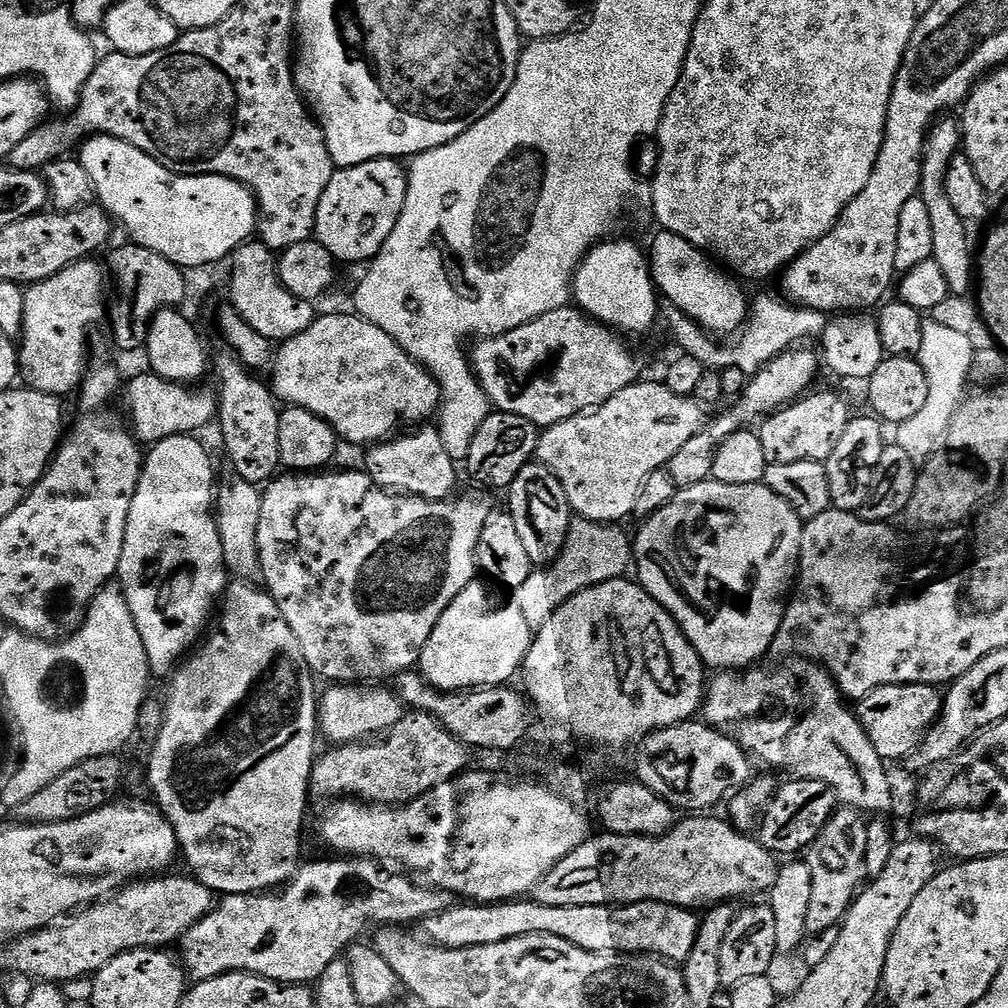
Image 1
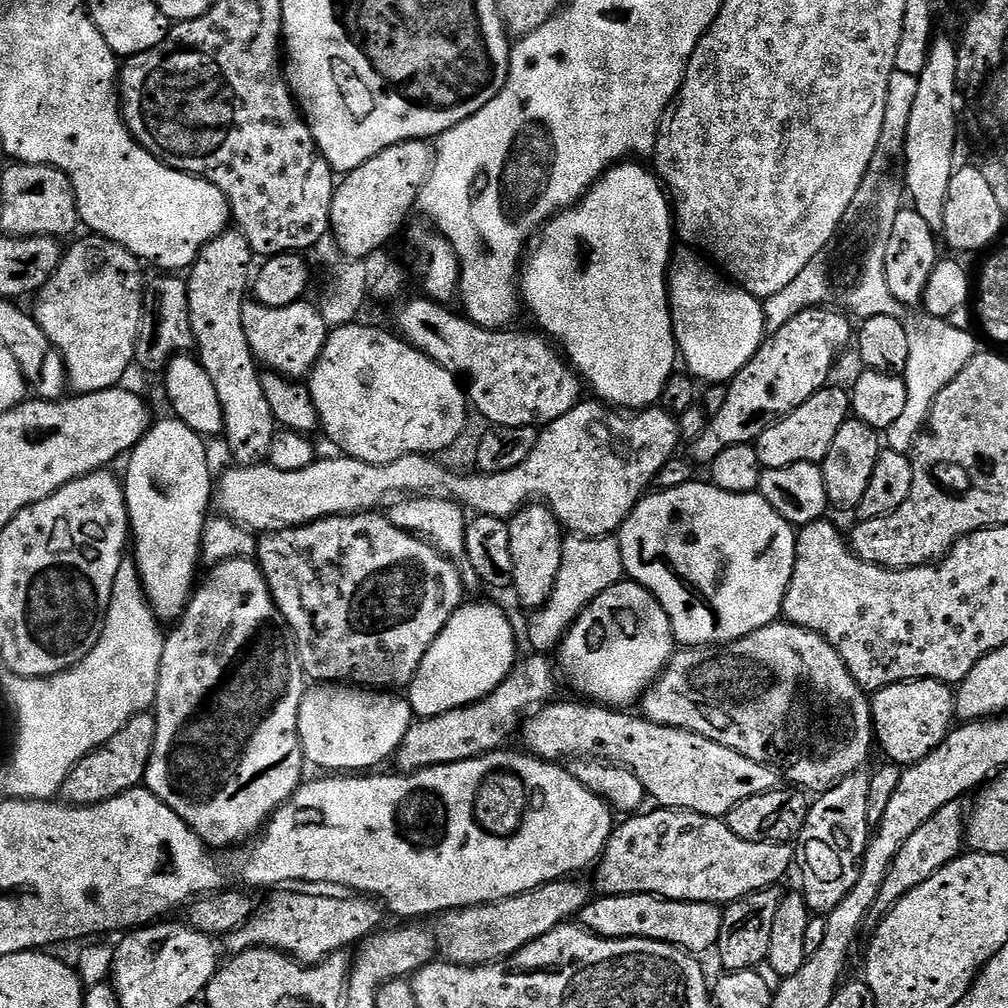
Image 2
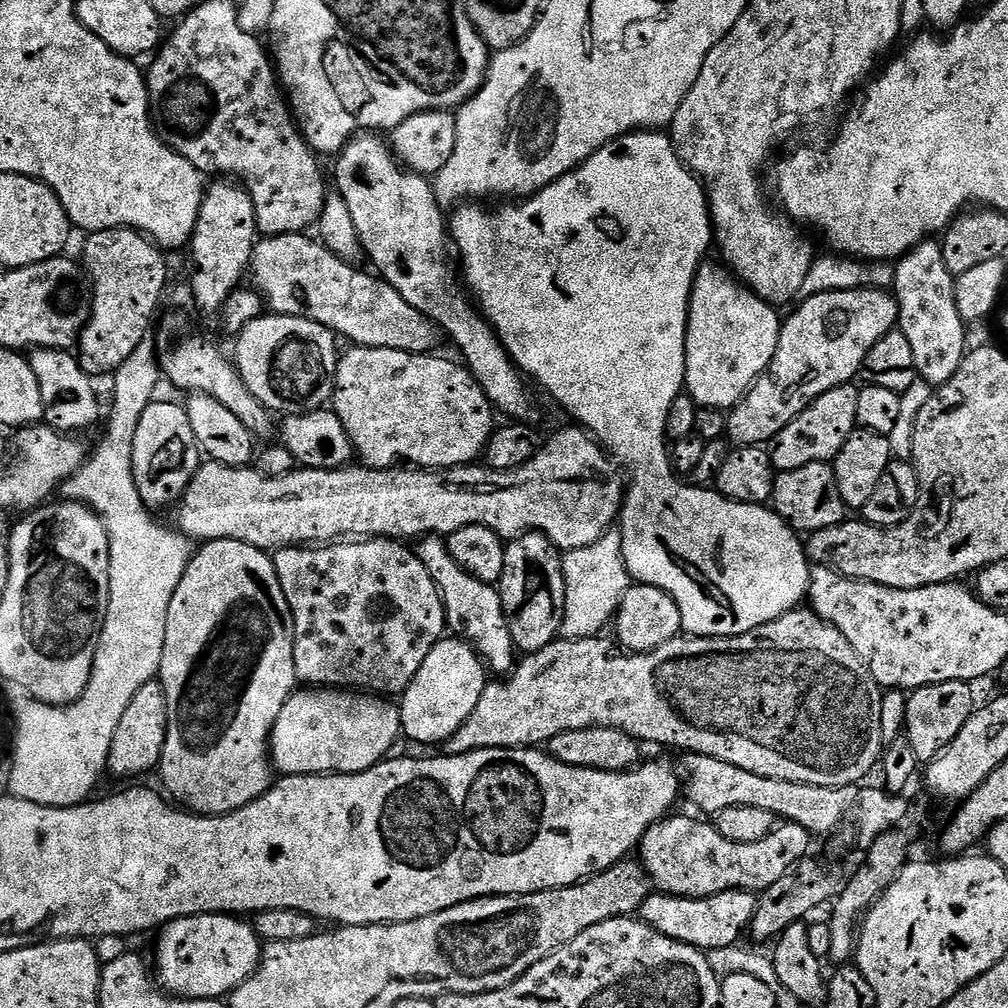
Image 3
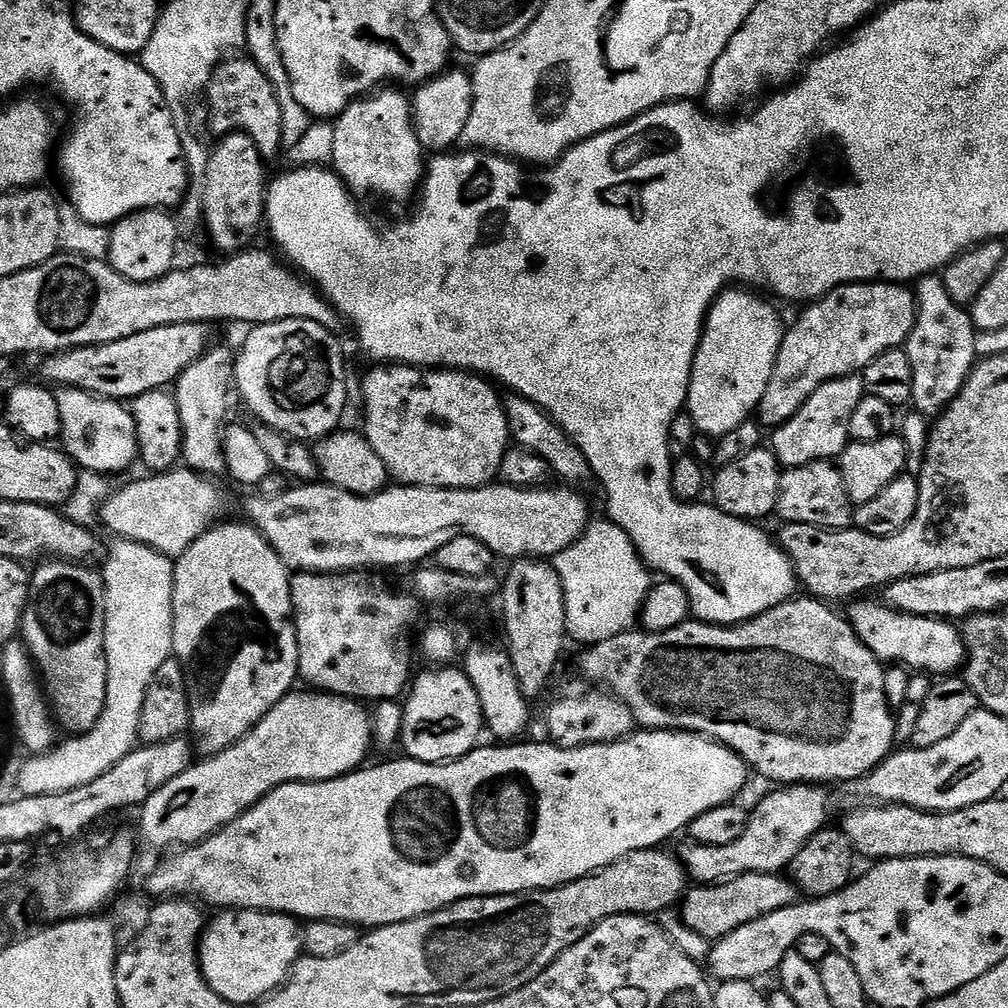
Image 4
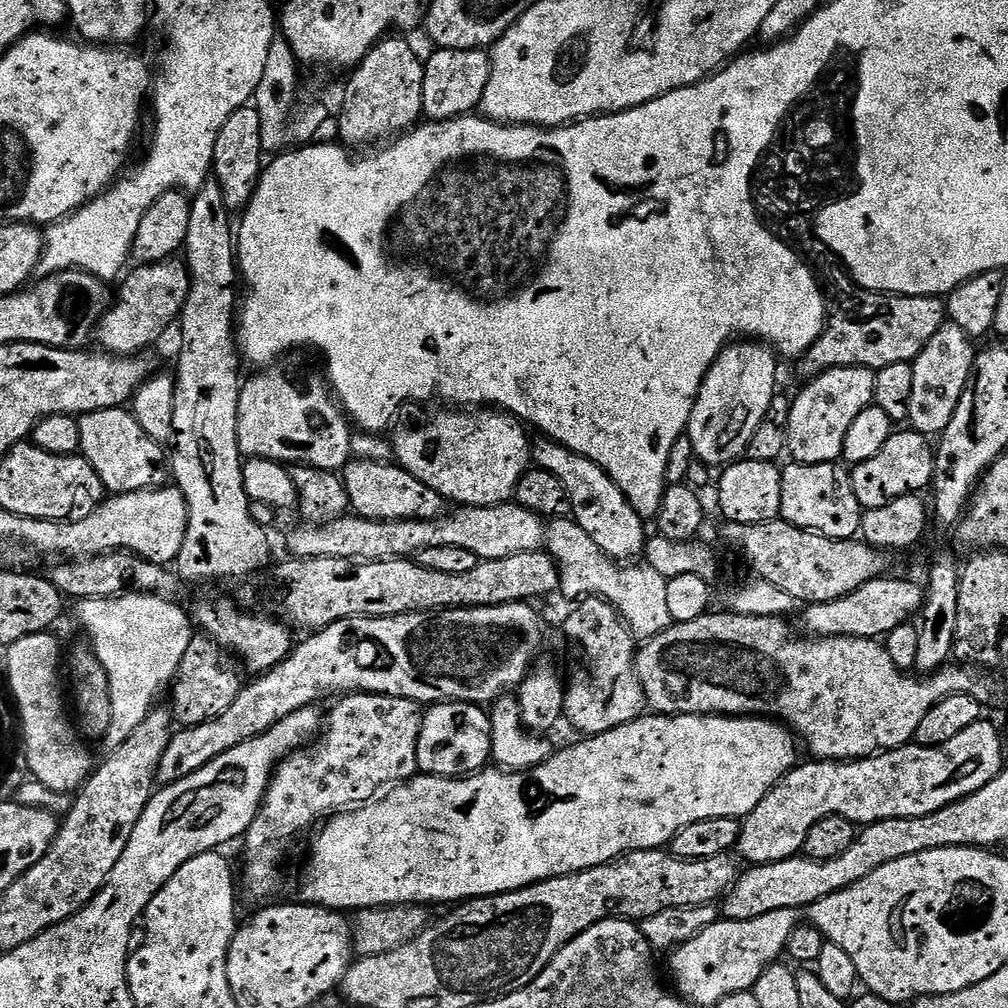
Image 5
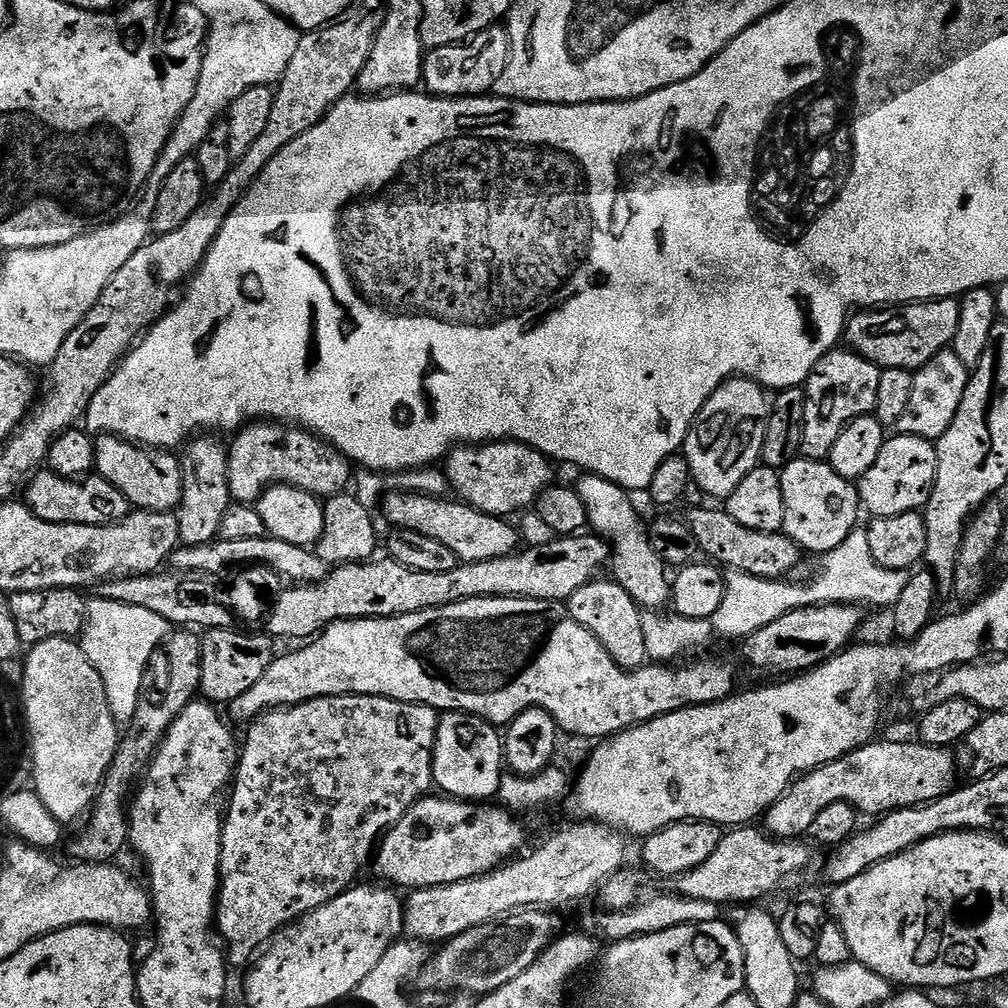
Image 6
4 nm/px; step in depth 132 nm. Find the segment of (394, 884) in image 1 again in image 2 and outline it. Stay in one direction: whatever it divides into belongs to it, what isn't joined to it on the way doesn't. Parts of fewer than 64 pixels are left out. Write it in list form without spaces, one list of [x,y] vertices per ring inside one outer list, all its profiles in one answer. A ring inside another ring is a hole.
[[[292,890],[273,891],[268,905],[261,912],[255,911],[246,927],[223,937],[222,948],[224,944],[228,954],[251,948],[273,948],[305,966],[315,966],[335,952],[348,950],[351,944],[359,945],[381,927],[382,908],[375,899],[352,894],[347,900],[344,896],[311,896],[308,892],[288,891]]]

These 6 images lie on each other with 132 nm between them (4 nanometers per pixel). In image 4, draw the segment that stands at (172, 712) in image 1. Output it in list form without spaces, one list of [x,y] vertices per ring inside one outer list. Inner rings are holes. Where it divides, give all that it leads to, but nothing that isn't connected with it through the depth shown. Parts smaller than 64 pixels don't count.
[[[251,523],[224,524],[215,526],[203,532],[191,546],[175,561],[174,571],[176,581],[172,587],[172,650],[175,659],[184,667],[184,675],[188,682],[188,705],[192,711],[190,732],[194,737],[194,748],[201,757],[217,756],[226,751],[232,744],[237,744],[284,696],[293,691],[297,683],[300,667],[298,666],[298,638],[296,624],[292,621],[292,595],[290,594],[290,569],[284,565],[282,558],[268,545],[268,540]]]

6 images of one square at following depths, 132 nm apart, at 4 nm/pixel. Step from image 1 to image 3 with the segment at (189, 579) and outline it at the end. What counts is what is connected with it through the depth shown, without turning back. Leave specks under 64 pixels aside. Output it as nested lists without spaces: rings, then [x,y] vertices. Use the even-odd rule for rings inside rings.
[[[154,402],[146,406],[138,434],[134,434],[134,478],[142,502],[150,510],[168,508],[177,503],[190,486],[202,463],[200,443],[194,438],[190,418],[183,407]]]

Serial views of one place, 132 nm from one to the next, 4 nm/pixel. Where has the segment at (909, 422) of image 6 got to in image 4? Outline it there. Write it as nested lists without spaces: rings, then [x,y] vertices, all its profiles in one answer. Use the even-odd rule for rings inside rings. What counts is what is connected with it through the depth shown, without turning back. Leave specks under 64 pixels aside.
[[[939,275],[924,276],[915,281],[914,291],[916,293],[916,321],[906,345],[906,351],[910,358],[910,370],[914,370],[914,394],[910,404],[911,407],[916,407],[913,409],[919,415],[925,418],[935,418],[960,393],[962,386],[968,381],[968,375],[976,367],[978,363],[978,355],[976,356],[978,333],[972,325],[971,311],[954,302]]]

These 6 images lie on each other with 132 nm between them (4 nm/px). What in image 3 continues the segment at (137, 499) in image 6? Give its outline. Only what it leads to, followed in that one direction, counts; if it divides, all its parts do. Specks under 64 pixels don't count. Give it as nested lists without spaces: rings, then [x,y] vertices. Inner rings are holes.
[[[38,348],[31,353],[30,363],[34,378],[38,378],[38,390],[42,390],[44,403],[43,423],[61,434],[80,434],[83,428],[101,423],[100,400],[96,397],[93,377],[80,365],[71,351],[59,348]]]

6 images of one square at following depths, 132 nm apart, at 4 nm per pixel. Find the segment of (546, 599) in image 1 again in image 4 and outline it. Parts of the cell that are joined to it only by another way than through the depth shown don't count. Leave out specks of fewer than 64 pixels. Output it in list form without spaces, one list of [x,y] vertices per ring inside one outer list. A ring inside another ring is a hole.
[[[603,519],[597,524],[596,521],[589,523],[588,529],[554,558],[554,567],[564,591],[567,635],[571,639],[573,636],[580,646],[606,642],[606,638],[618,638],[618,634],[633,631],[641,619],[644,600],[647,598],[649,590],[654,586],[650,569],[640,559],[634,542],[630,542],[630,534],[626,534],[626,530],[613,524],[611,519]]]

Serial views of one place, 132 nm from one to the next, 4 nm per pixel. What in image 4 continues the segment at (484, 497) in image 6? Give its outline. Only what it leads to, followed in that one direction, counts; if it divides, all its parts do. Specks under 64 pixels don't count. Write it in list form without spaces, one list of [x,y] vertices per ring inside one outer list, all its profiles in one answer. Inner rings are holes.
[[[389,364],[376,366],[373,369],[373,372],[364,380],[364,428],[362,427],[362,434],[370,442],[374,454],[378,454],[378,458],[382,458],[382,462],[388,468],[389,477],[393,481],[414,488],[484,488],[499,477],[502,458],[510,447],[510,437],[501,393],[496,393],[497,389],[485,377],[459,370],[409,368],[406,364]]]

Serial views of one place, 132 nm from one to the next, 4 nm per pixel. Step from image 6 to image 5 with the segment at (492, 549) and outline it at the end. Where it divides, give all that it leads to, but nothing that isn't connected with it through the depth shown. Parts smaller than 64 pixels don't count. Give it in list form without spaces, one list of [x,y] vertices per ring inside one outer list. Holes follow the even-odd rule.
[[[353,458],[342,469],[344,490],[348,495],[349,509],[363,520],[435,520],[446,512],[446,501],[443,496],[430,490],[422,482],[409,474],[407,470],[395,462],[379,464],[376,460],[359,460]]]

